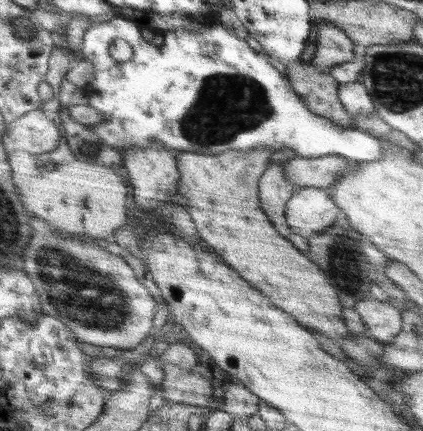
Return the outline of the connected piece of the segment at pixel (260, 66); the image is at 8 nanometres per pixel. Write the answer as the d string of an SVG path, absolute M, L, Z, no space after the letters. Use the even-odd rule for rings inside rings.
M118 16L110 21L93 23L86 30L83 36L83 43L81 43L81 48L79 53L87 61L91 62L94 66L94 78L89 84L89 87L85 89L88 95L88 104L91 108L99 111L105 117L104 121L96 123L91 126L92 131L96 134L96 137L104 142L107 146L112 146L117 152L119 152L122 157L124 151L132 146L137 148L155 148L157 150L163 150L164 148L173 149L175 151L187 151L197 154L204 155L216 155L226 152L227 150L251 150L252 148L270 148L270 150L277 151L282 148L292 148L297 157L301 158L315 158L322 157L325 155L337 155L343 156L353 161L357 162L371 162L374 160L379 160L384 153L384 148L381 146L381 139L377 136L369 134L366 130L359 130L355 128L347 129L345 127L335 125L333 122L317 116L310 112L306 108L306 104L299 98L298 94L292 89L288 77L285 77L271 66L270 59L264 53L258 53L250 48L246 40L241 40L231 34L231 32L221 25L220 21L213 21L212 25L204 26L201 32L197 34L191 34L191 32L167 32L164 34L165 42L159 48L153 44L149 44L143 39L140 32L140 27L138 27L133 21L127 20L123 16ZM121 39L125 40L131 49L133 49L133 56L126 60L125 63L118 63L112 56L109 50L111 43L115 40Z

